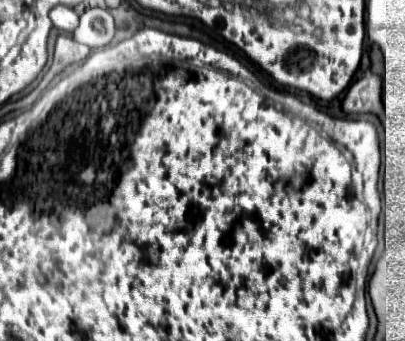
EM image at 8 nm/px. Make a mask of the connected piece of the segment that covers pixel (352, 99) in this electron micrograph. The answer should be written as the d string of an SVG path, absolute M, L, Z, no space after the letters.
M374 71L364 73L354 81L342 101L342 109L348 115L354 113L378 113L384 119L384 101L382 101L382 77Z

